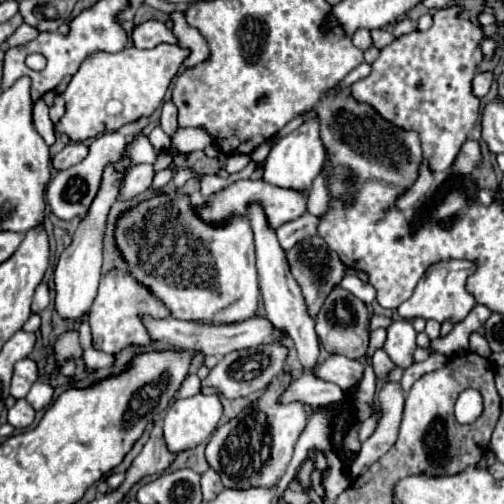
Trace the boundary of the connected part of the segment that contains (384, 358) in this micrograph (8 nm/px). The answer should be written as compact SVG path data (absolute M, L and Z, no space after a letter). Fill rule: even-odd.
M378 349L372 357L372 363L374 363L374 373L376 373L376 379L378 381L386 381L386 373L390 373L390 369L394 369L394 363L390 361L390 357L386 355L384 349Z

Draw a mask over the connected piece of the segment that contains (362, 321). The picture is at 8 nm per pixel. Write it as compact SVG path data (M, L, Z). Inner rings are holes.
M336 285L328 295L322 305L322 309L316 315L316 333L320 339L320 345L328 353L340 353L350 359L360 359L366 355L368 349L368 339L370 339L370 313L368 305L364 301L358 301L352 293L346 293L342 285Z

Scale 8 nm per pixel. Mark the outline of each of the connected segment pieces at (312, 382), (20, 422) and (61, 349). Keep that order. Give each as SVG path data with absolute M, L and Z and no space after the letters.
M306 373L302 377L292 379L290 385L278 397L278 401L282 401L282 405L286 405L290 401L298 401L304 407L316 409L316 407L336 405L336 403L344 401L344 391L334 383L316 379L314 375Z
M18 399L12 409L8 409L8 423L16 429L26 429L34 421L34 407L26 399Z
M66 331L64 335L58 337L54 351L58 353L58 361L64 363L66 359L76 359L82 355L82 347L78 343L78 333L76 331Z

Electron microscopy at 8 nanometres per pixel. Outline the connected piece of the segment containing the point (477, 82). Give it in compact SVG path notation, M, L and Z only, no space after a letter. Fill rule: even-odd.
M482 71L474 77L472 81L472 89L474 89L474 95L476 97L484 97L488 91L490 91L490 85L494 81L494 73L492 71Z

